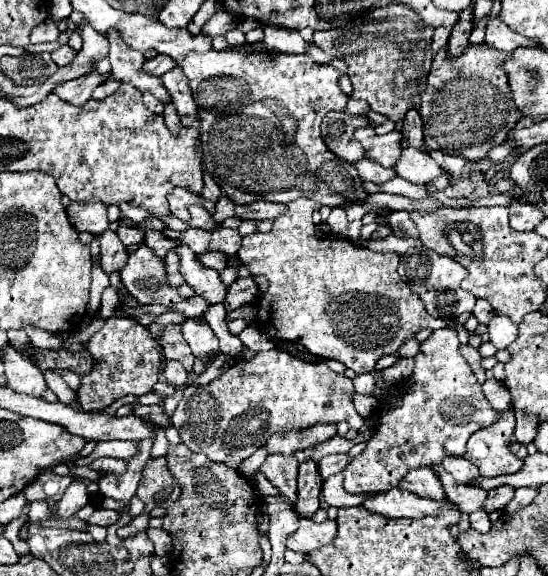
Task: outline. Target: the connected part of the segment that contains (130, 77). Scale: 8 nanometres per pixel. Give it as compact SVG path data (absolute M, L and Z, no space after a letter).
M117 28L107 30L109 38L109 60L111 60L111 76L119 82L127 82L139 92L153 94L161 104L169 104L171 96L161 84L157 76L151 76L143 70L143 64L147 62L141 52L135 52L129 44L125 44L119 36Z

